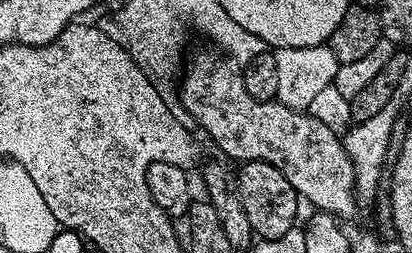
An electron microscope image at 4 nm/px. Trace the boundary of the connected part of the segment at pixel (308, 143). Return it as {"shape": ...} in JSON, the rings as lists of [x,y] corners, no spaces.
{"shape":[[[210,51],[200,52],[191,61],[190,68],[189,63],[185,68],[186,76],[185,71],[181,76],[183,79],[182,87],[180,86],[180,107],[183,107],[210,134],[211,141],[228,158],[238,159],[237,161],[259,159],[268,165],[276,165],[276,169],[280,169],[280,173],[288,177],[296,194],[305,202],[307,199],[311,203],[311,208],[327,211],[329,215],[335,217],[353,216],[354,205],[357,206],[358,203],[355,171],[341,136],[306,111],[297,111],[277,101],[252,97],[252,93],[244,89],[244,81],[235,64],[227,61],[221,54]]]}

